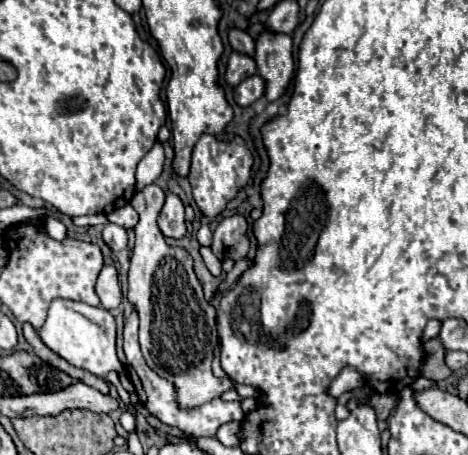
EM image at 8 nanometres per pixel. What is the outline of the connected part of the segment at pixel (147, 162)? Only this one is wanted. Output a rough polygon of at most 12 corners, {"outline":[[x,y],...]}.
{"outline":[[162,141],[138,163],[136,189],[156,181],[164,165]]}

